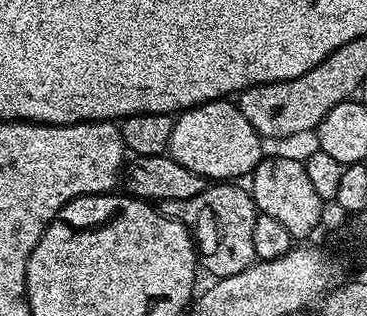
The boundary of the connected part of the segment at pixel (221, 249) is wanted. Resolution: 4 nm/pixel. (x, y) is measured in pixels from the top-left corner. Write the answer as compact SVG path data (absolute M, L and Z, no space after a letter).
M211 184L205 192L193 196L193 200L165 200L158 203L157 208L167 218L172 218L183 223L191 232L195 240L198 257L207 265L212 279L224 278L225 276L237 276L237 272L245 272L256 262L253 252L253 226L255 224L256 208L251 198L250 189L239 187L239 184Z

